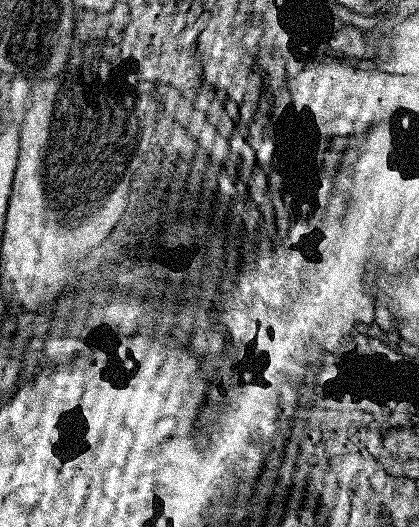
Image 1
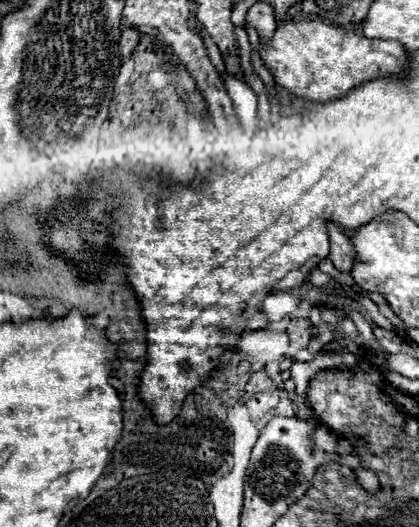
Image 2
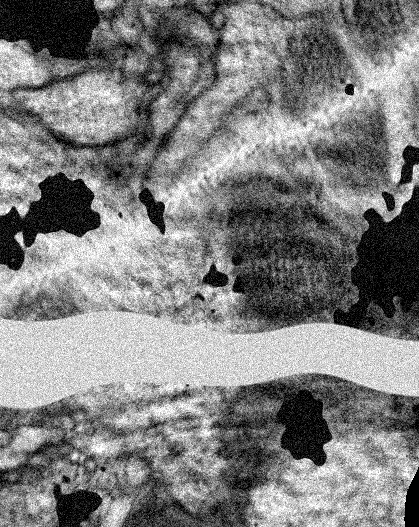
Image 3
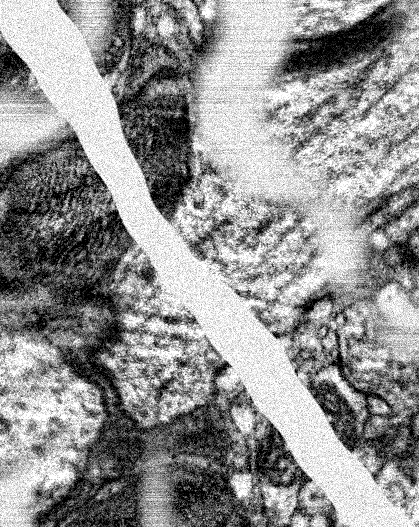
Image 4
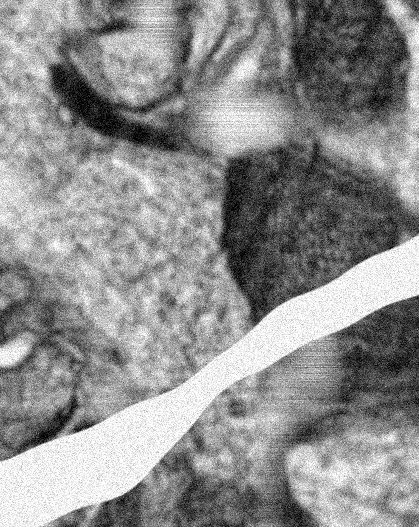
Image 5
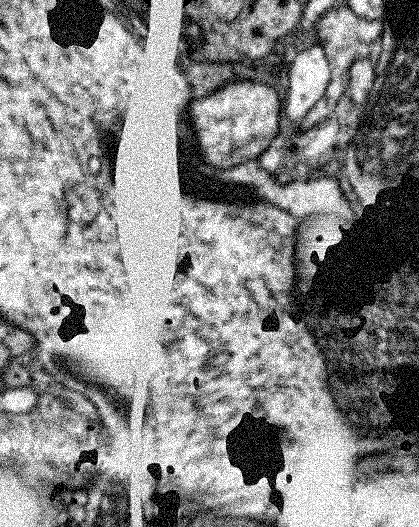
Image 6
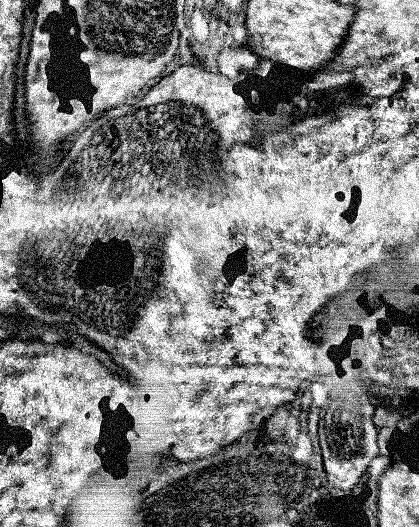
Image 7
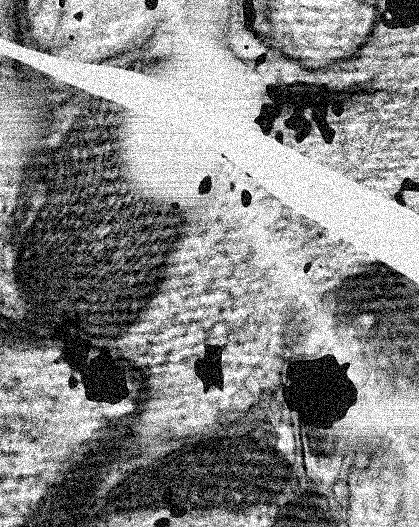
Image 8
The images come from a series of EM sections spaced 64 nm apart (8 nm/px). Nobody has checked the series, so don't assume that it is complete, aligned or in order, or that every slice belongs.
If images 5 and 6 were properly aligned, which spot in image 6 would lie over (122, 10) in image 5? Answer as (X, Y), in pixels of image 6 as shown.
(224, 71)

